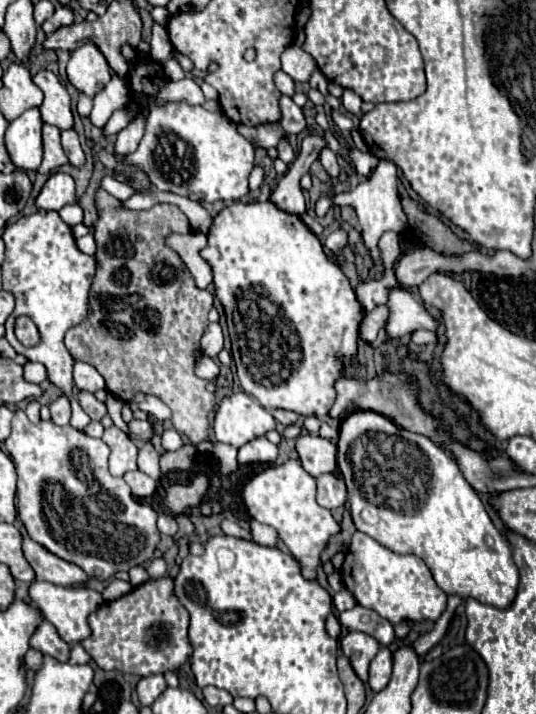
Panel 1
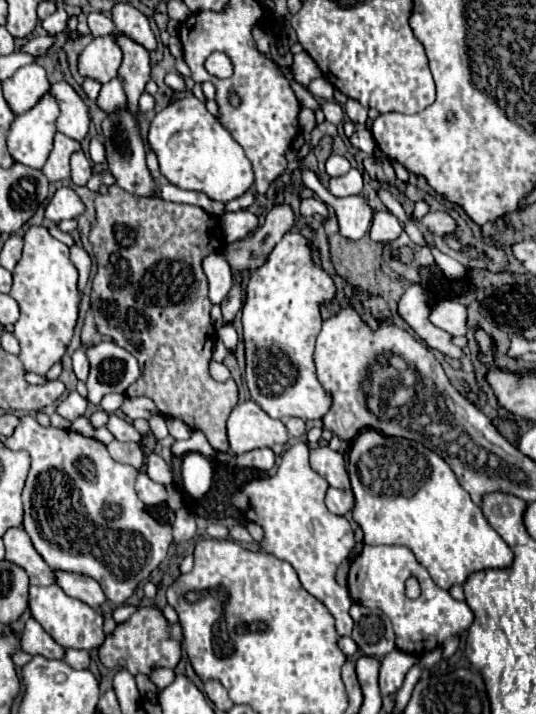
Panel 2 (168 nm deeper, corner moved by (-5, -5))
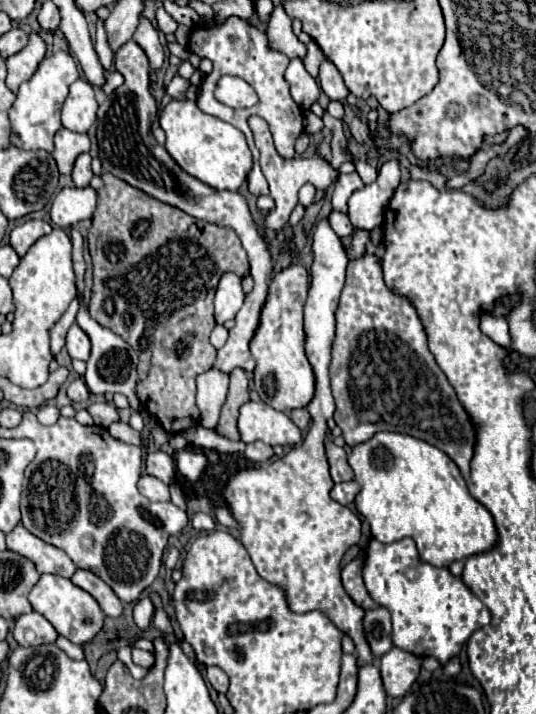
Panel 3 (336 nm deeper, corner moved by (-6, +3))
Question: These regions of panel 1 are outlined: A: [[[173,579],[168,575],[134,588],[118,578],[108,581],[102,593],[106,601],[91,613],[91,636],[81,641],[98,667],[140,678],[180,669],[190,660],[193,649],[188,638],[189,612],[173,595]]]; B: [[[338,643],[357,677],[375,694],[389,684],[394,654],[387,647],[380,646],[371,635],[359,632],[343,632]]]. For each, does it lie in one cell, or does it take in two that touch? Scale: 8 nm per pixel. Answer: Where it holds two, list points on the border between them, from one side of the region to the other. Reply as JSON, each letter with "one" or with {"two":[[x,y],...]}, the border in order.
{"A":{"two":[[134,588],[118,598],[106,602]]},"B":{"two":[[380,646],[368,667],[368,683]]}}

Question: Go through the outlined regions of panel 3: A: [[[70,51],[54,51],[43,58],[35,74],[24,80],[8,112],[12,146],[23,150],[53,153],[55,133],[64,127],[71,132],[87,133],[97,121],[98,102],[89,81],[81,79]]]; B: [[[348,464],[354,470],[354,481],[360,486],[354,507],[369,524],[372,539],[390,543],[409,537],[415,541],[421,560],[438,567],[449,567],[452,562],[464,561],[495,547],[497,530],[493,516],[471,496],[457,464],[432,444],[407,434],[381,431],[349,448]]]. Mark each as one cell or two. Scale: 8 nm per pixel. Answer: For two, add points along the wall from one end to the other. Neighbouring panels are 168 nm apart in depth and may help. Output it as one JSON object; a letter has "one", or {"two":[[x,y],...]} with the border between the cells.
{"A":{"two":[[79,78],[69,86],[68,93],[61,106],[59,117],[62,126]]},"B":"one"}

